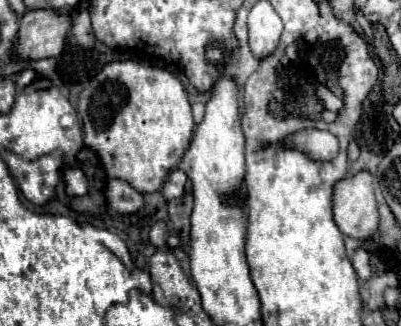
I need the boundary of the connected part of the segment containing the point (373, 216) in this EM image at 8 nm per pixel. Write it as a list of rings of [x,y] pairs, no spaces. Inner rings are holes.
[[[360,170],[334,184],[332,212],[340,232],[356,240],[366,240],[378,230],[374,178],[368,170]]]

